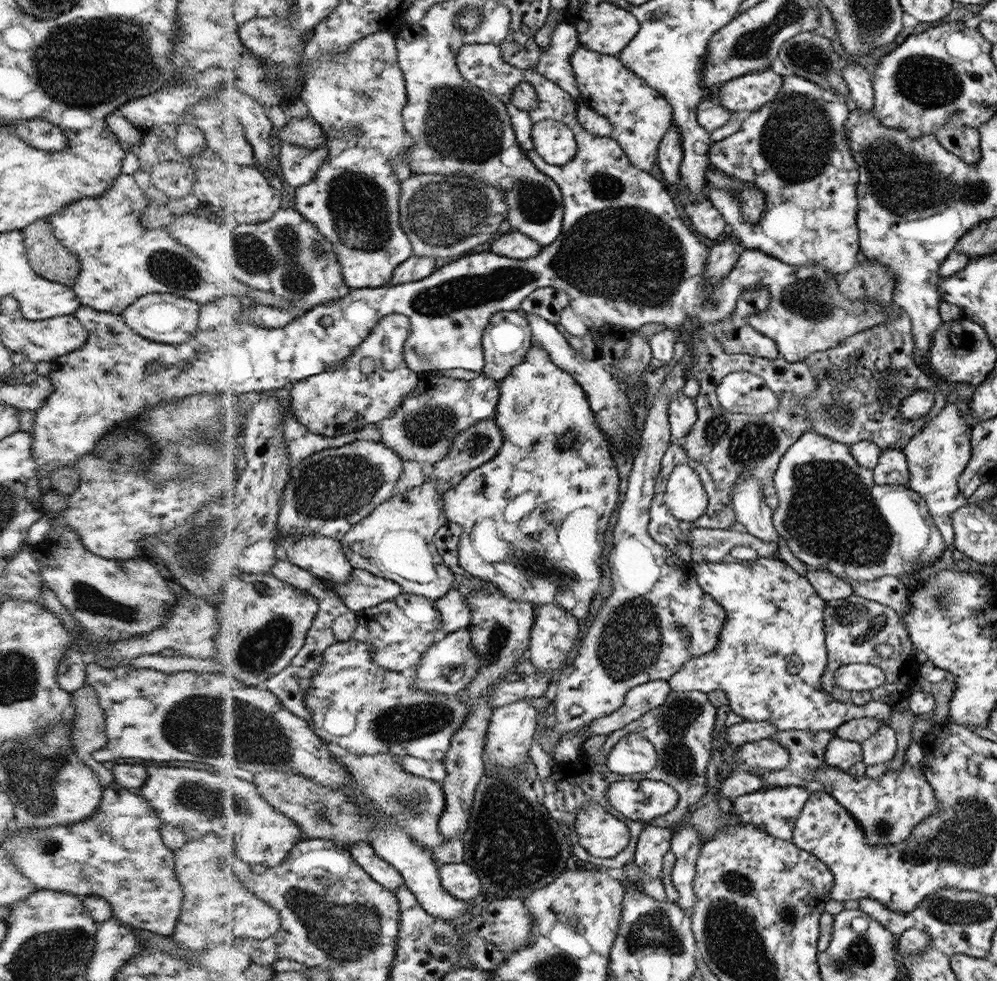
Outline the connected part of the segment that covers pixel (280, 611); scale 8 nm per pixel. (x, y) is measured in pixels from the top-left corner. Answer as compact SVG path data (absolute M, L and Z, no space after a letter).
M272 572L258 576L243 573L240 579L239 587L246 596L248 610L218 607L214 659L221 674L234 675L243 684L261 688L275 674L286 670L306 646L320 610L320 599L307 590L278 579Z

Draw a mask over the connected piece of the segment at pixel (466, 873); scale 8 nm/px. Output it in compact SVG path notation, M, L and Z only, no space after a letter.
M447 864L441 867L444 886L460 900L476 898L482 890L482 882L468 864Z

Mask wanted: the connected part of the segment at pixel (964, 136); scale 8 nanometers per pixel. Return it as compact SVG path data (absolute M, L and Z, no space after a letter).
M943 126L935 134L939 142L952 154L975 167L981 157L981 137L979 131L969 126L950 128Z

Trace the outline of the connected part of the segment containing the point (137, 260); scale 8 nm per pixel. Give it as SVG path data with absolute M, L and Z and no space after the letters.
M121 173L116 177L115 183L104 192L104 196L79 198L60 212L47 217L53 226L56 238L80 261L80 274L72 289L81 306L120 315L132 303L151 293L169 293L188 298L199 305L214 299L235 298L239 294L248 301L252 300L254 290L250 289L249 285L240 287L218 274L208 260L197 256L188 247L182 245L171 233L169 226L154 228L154 230L145 227L141 216L149 208L150 203L149 196L134 181L134 177Z

